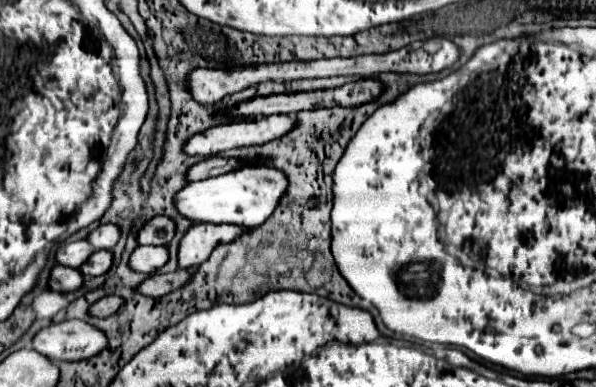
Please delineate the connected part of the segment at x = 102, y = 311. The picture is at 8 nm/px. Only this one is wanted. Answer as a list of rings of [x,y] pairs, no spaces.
[[[105,296],[101,300],[97,300],[91,308],[89,308],[89,316],[97,316],[97,318],[107,318],[111,314],[117,312],[117,308],[123,304],[123,300],[119,296]]]

